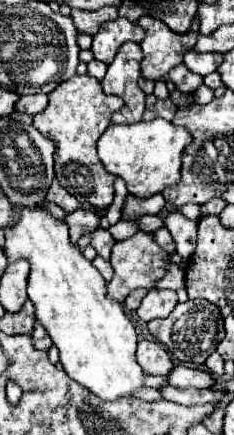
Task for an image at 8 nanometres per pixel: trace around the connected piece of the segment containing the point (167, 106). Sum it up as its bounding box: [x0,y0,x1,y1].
[143,94,177,120]

